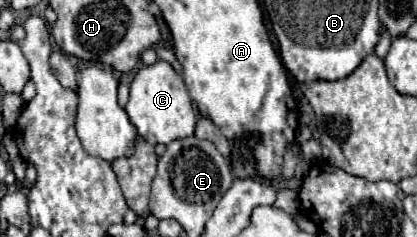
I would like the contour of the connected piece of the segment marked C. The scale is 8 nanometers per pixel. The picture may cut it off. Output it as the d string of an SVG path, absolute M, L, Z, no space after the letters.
M157 60L151 66L141 66L131 82L129 102L125 106L131 124L137 128L137 134L151 146L155 144L169 144L177 138L193 136L197 114L191 104L189 90L183 78L173 70L171 64Z

